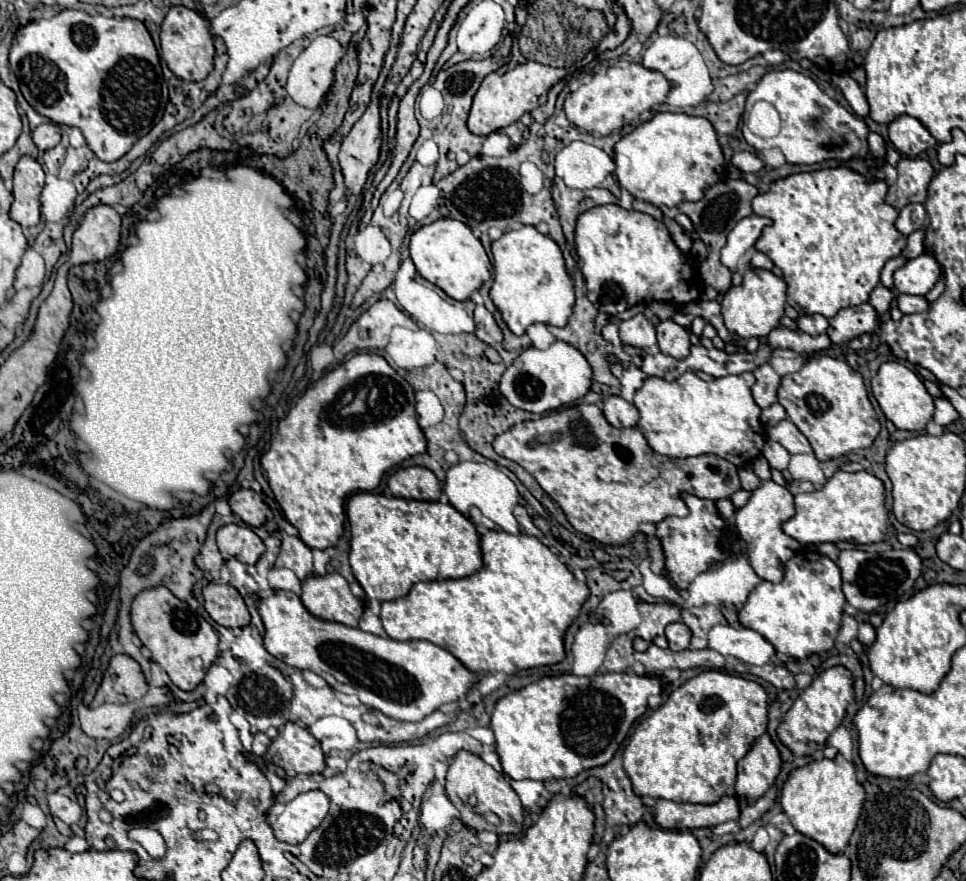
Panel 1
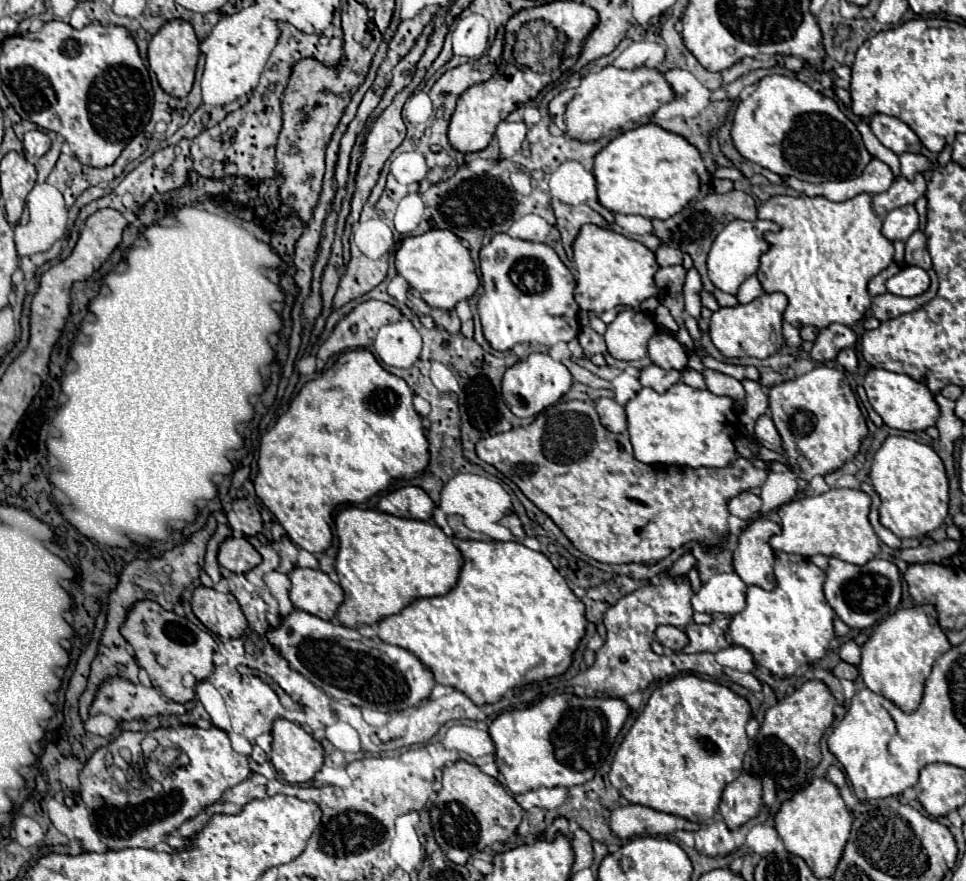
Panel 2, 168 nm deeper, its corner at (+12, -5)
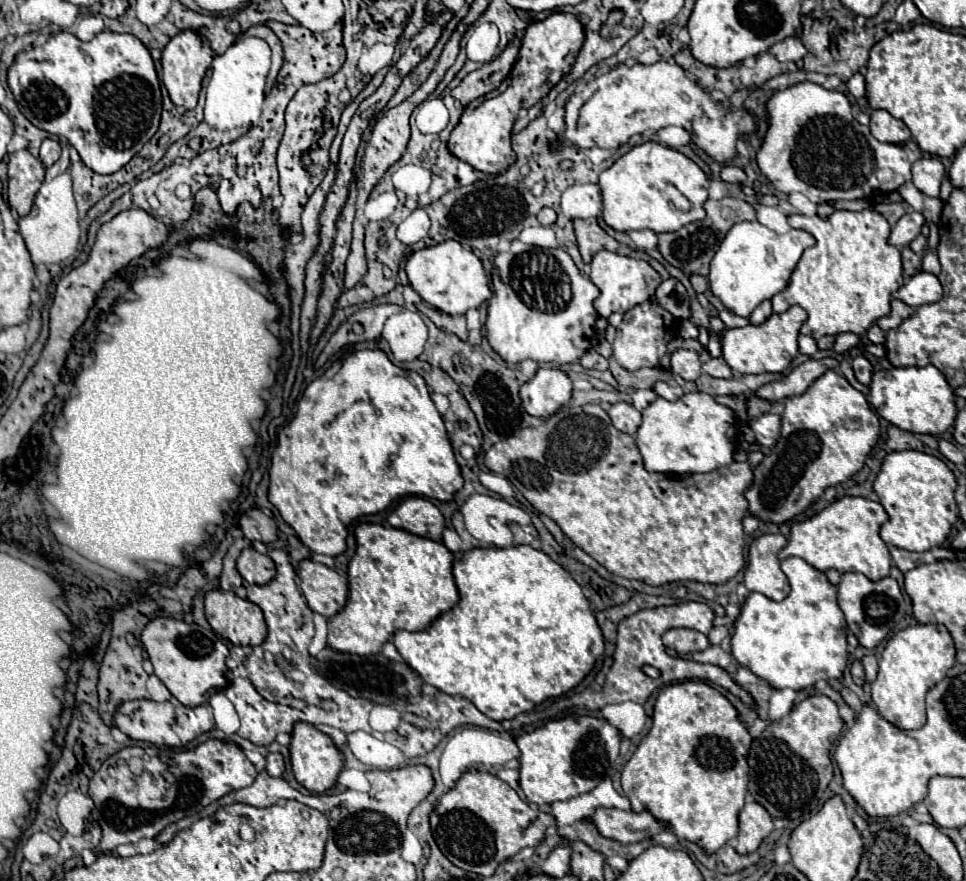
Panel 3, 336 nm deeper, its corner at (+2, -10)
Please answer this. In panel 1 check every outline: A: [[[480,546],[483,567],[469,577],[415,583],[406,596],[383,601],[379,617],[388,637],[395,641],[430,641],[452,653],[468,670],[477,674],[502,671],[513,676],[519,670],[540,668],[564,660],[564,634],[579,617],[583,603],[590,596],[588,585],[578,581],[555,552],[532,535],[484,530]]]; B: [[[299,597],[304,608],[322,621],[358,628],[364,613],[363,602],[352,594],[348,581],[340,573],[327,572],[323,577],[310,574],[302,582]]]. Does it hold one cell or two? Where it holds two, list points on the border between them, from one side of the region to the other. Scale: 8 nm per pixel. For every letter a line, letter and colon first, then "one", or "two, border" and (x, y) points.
A: one
B: one

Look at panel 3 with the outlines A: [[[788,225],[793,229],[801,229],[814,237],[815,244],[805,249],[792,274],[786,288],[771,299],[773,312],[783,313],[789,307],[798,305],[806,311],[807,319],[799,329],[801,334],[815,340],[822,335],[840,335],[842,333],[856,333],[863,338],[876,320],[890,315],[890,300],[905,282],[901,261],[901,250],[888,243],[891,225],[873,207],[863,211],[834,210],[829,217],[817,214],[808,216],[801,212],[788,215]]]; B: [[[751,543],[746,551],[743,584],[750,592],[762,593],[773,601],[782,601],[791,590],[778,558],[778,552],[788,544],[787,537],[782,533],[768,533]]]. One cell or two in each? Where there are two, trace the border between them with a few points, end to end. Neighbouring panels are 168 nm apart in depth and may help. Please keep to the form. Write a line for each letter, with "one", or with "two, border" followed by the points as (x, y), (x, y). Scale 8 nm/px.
A: one
B: one

